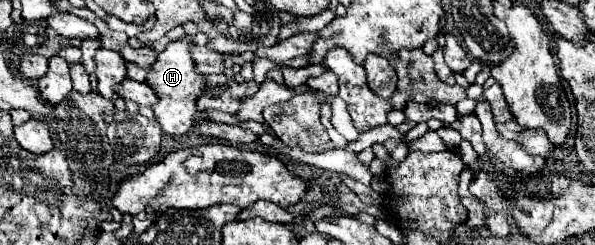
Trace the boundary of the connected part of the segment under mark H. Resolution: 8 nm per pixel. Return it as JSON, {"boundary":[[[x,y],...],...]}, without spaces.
{"boundary":[[[186,35],[184,39],[178,39],[178,41],[170,41],[168,47],[158,55],[156,63],[152,65],[146,77],[146,81],[152,85],[152,89],[160,97],[160,103],[154,105],[156,121],[162,125],[162,131],[168,135],[184,135],[192,129],[192,121],[198,111],[196,101],[202,95],[202,89],[206,87],[202,73],[194,71],[194,59],[192,59],[190,47],[194,47],[192,35]]]}

